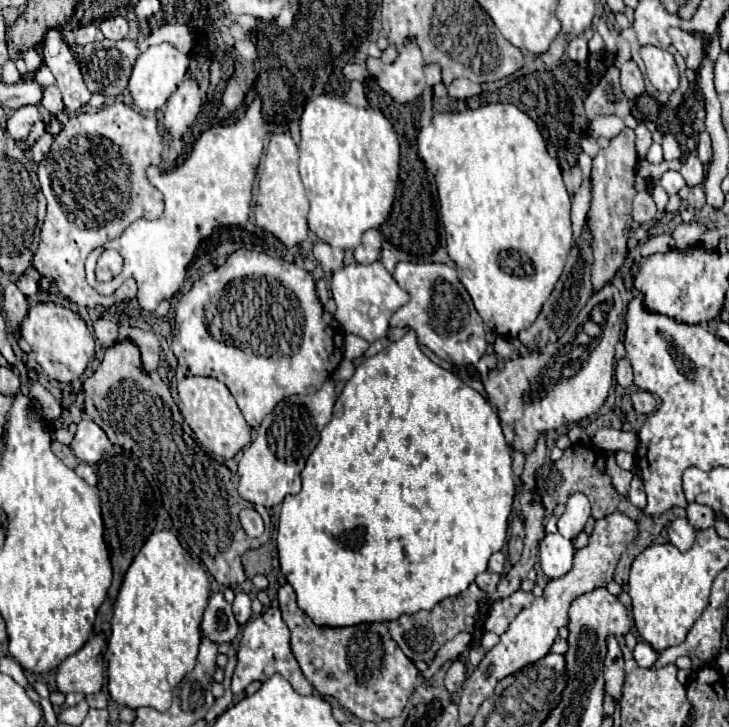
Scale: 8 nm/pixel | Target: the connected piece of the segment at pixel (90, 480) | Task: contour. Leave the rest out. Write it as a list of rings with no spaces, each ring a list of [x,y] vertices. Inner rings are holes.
[[[80,463],[76,469],[75,473],[84,479],[89,485],[96,486],[97,485],[97,474],[95,475],[95,470],[93,467],[86,463]]]

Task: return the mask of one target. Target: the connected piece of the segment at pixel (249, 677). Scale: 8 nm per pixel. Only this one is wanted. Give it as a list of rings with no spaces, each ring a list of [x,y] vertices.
[[[268,607],[262,615],[250,619],[244,625],[236,657],[238,657],[238,663],[236,663],[236,671],[232,675],[232,693],[242,693],[252,681],[264,681],[274,673],[284,675],[300,695],[314,693],[314,687],[304,677],[298,661],[294,659],[292,651],[290,651],[290,633],[288,633],[286,623],[282,621],[278,607]]]

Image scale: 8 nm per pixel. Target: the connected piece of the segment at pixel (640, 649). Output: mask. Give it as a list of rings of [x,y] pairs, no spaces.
[[[638,641],[636,649],[634,649],[634,659],[640,667],[652,667],[658,659],[658,653],[646,641]]]

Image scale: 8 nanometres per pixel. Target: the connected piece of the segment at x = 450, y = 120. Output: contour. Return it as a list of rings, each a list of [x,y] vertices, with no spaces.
[[[490,103],[478,109],[468,109],[464,113],[438,113],[434,115],[432,123],[424,129],[420,129],[418,133],[418,155],[424,161],[426,169],[430,173],[434,173],[436,179],[436,187],[438,187],[438,197],[440,200],[440,213],[442,213],[442,223],[444,223],[444,231],[446,231],[446,245],[448,245],[448,255],[452,257],[452,261],[456,263],[458,275],[462,285],[466,287],[466,291],[470,293],[476,311],[480,313],[482,321],[498,335],[502,337],[510,337],[516,339],[520,331],[524,331],[526,327],[530,327],[530,323],[534,323],[534,319],[538,317],[538,311],[542,309],[542,303],[550,297],[550,291],[554,289],[554,283],[558,281],[562,267],[566,263],[566,257],[570,253],[572,247],[572,227],[570,227],[570,195],[562,183],[562,173],[560,173],[560,165],[556,159],[552,159],[548,155],[546,143],[536,127],[536,123],[522,113],[518,107],[508,105],[508,103]]]

